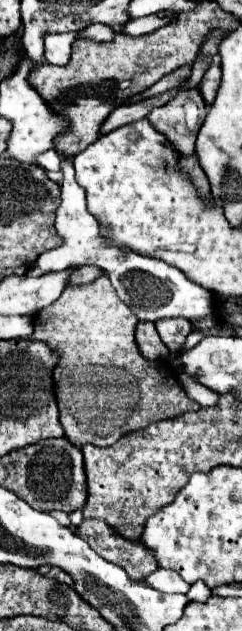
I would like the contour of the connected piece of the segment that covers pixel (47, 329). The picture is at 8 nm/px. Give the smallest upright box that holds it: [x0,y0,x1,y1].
[31,276,201,448]

